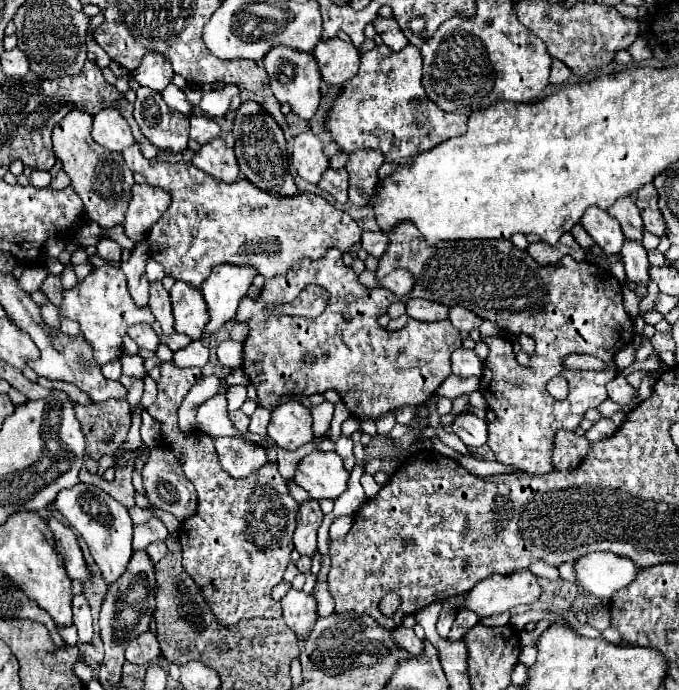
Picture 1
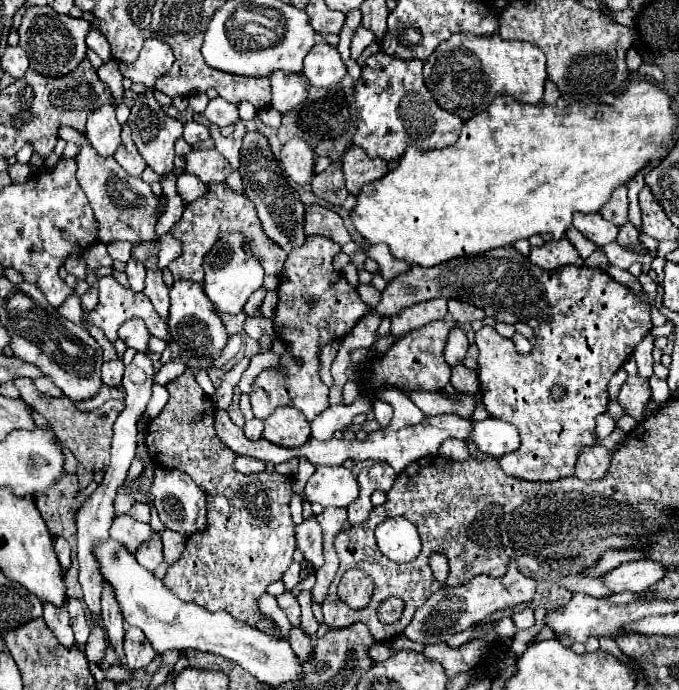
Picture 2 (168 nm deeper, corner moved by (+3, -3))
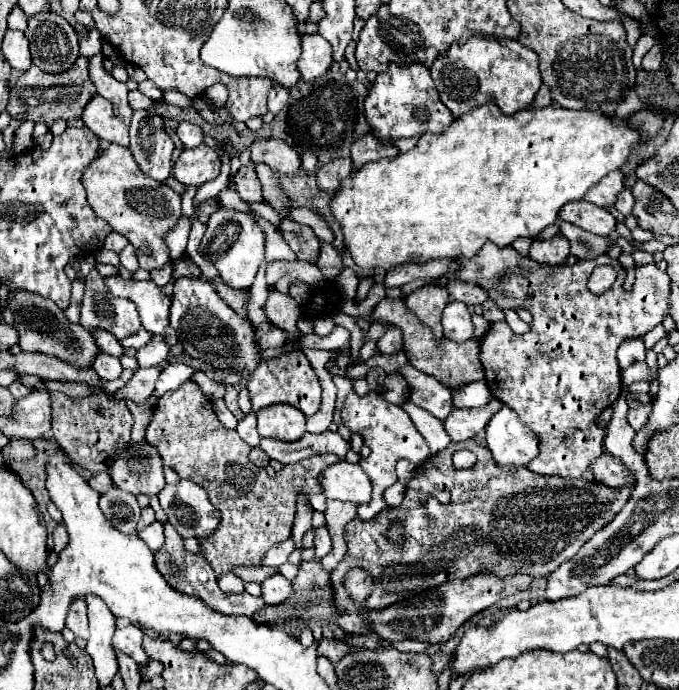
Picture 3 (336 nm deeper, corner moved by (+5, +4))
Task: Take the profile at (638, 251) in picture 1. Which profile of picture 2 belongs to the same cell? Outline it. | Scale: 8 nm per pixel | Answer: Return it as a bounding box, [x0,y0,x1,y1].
[617,223,647,255]

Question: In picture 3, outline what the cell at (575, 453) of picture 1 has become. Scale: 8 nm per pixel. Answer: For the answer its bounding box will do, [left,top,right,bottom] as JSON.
[591,454,635,488]

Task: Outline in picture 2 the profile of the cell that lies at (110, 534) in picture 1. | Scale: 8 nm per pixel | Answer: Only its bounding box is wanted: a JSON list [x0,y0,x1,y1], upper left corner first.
[101,585,125,657]

